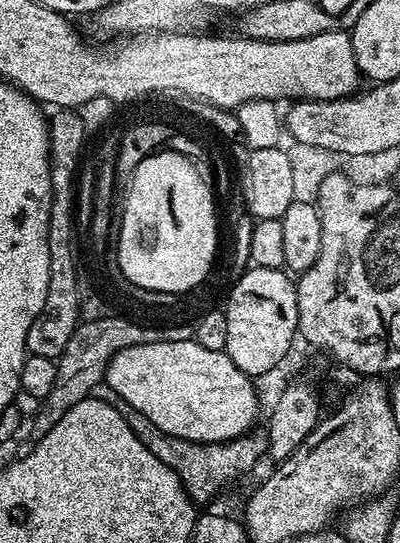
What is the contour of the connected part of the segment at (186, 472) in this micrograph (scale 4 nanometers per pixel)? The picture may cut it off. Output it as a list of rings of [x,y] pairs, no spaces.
[[[127,409],[125,416],[129,427],[137,430],[141,443],[145,443],[145,447],[149,447],[149,451],[153,451],[153,455],[165,463],[165,467],[179,476],[187,496],[196,503],[213,500],[230,481],[245,476],[267,453],[267,435],[263,431],[252,431],[226,443],[203,445],[199,441],[186,441],[153,427],[153,423],[149,423],[149,419],[145,419],[145,415],[136,409]]]

